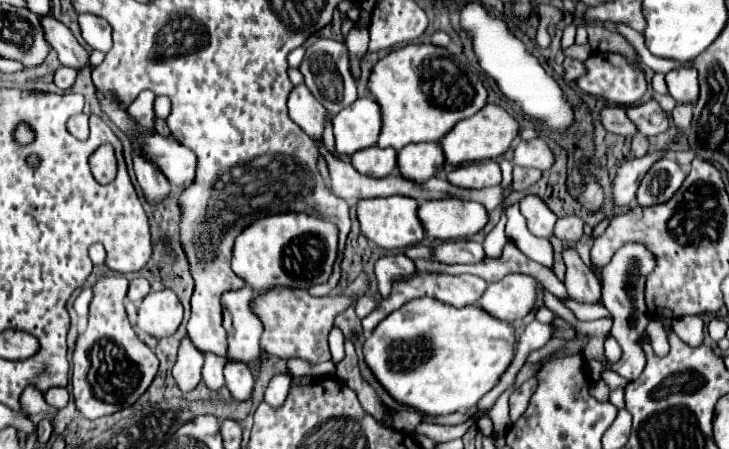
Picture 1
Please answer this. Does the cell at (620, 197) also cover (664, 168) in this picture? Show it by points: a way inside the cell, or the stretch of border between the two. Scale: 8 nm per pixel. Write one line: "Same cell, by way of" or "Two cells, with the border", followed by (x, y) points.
Two cells, with the border (636, 203), (637, 189), (641, 179), (659, 159), (668, 154)

